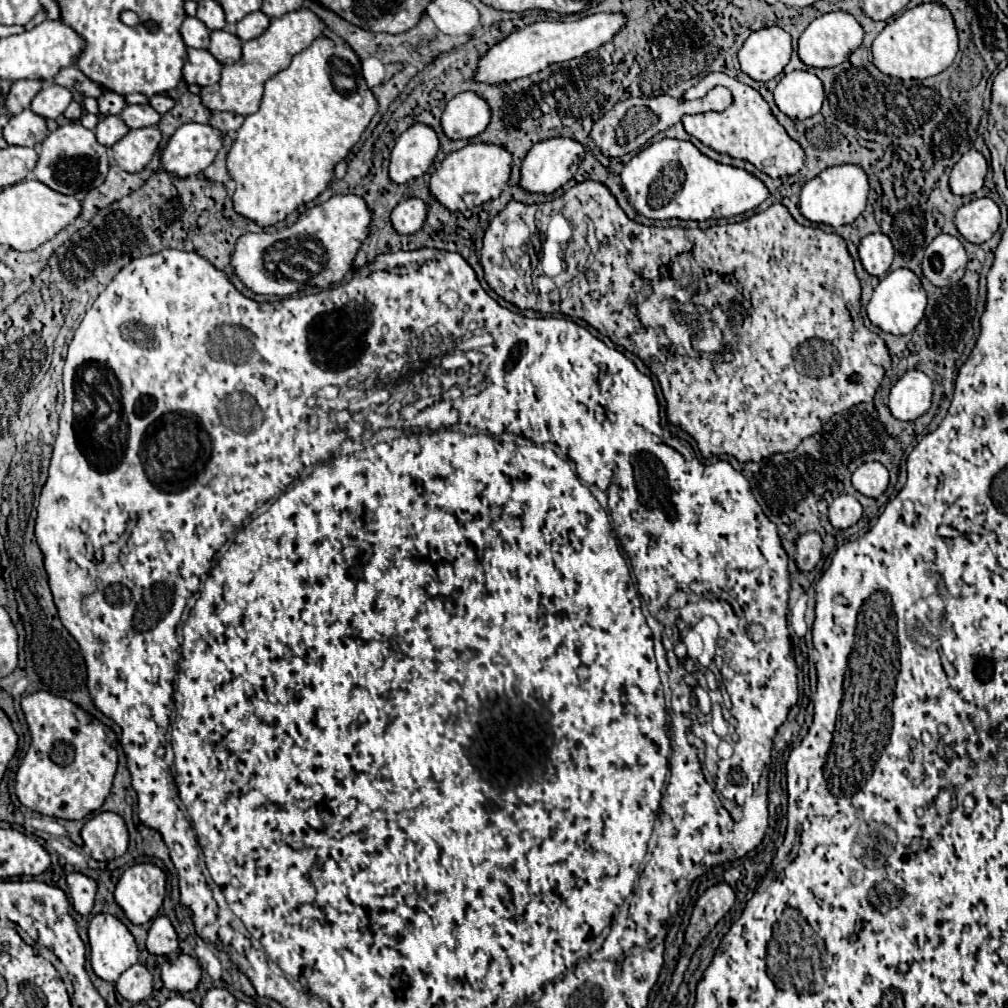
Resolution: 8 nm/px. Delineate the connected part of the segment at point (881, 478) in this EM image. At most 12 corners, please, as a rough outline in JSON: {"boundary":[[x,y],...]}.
{"boundary":[[863,463],[853,471],[853,487],[879,497],[889,485],[881,463]]}

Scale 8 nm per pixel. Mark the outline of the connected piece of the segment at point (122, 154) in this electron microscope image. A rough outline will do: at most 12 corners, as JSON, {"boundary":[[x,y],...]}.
{"boundary":[[155,125],[133,129],[111,147],[121,169],[135,173],[159,147]]}

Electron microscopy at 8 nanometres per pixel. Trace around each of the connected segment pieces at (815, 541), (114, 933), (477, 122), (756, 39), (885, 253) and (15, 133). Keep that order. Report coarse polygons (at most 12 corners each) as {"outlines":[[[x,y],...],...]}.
{"outlines":[[[805,533],[797,539],[795,563],[811,571],[821,559],[821,535]],[[113,915],[89,921],[91,967],[117,981],[137,963],[129,929]],[[475,93],[447,103],[441,127],[449,139],[465,141],[487,127],[491,113]],[[781,27],[747,37],[741,71],[771,81],[789,63],[791,37]],[[883,233],[863,237],[859,259],[869,275],[885,275],[893,245]],[[31,109],[3,127],[7,145],[35,147],[47,137],[45,119]]]}

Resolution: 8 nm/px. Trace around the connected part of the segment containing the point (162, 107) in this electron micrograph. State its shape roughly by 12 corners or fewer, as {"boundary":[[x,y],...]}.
{"boundary":[[153,95],[149,99],[151,105],[159,115],[171,109],[173,99],[165,95]]}

